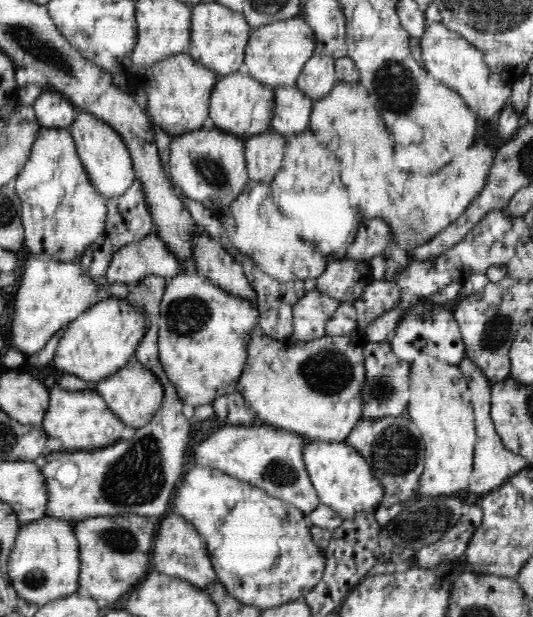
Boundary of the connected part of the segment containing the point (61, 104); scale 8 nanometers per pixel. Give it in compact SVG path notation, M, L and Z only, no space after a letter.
M57 91L42 93L32 108L38 124L43 127L69 129L75 119L74 106Z

